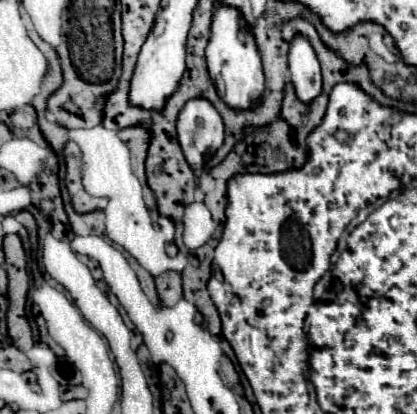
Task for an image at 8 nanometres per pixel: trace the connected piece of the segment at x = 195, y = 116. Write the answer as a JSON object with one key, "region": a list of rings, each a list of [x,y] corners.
{"region":[[[189,99],[177,117],[177,137],[189,165],[193,169],[205,167],[207,155],[223,145],[223,121],[213,103]]]}

